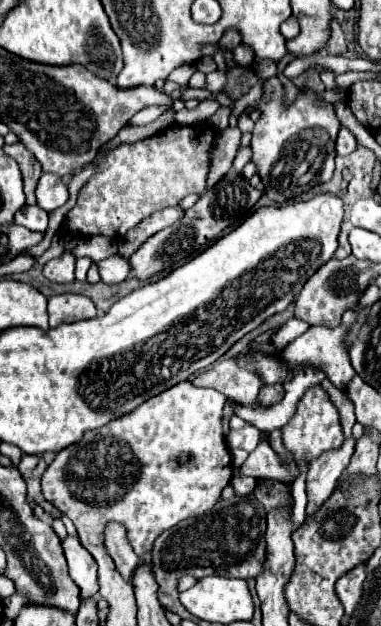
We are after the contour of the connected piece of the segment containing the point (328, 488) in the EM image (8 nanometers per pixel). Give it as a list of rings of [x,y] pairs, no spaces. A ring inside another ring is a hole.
[[[346,439],[338,451],[326,451],[322,459],[314,459],[314,463],[308,465],[306,517],[312,517],[322,507],[322,503],[334,493],[342,467],[350,463],[350,455],[354,453],[354,443],[356,443],[354,439]]]

